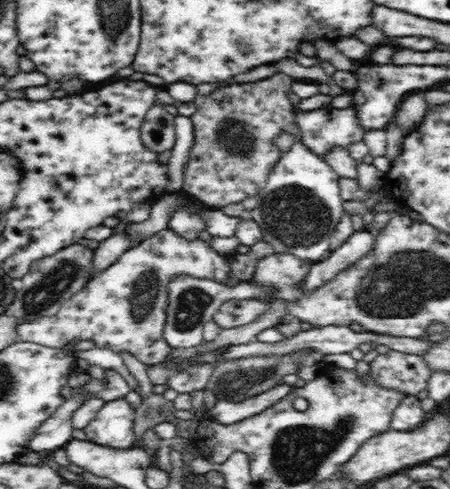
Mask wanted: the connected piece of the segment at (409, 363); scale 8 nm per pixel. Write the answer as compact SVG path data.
M392 349L385 354L372 355L369 359L370 373L376 379L380 387L396 389L408 395L417 395L420 390L426 390L428 378L430 378L430 367L420 355L396 352Z

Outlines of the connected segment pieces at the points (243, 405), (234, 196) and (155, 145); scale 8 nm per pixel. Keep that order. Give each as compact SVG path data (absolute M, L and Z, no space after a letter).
M280 382L280 384L272 386L272 388L268 388L266 392L250 396L250 398L244 398L240 402L216 400L216 404L210 410L207 410L207 414L222 424L234 424L238 420L247 419L256 413L262 412L265 408L276 404L276 401L284 398L293 388L288 383Z
M274 74L266 80L220 87L208 96L195 97L197 110L191 117L195 139L184 172L183 190L188 195L210 208L220 209L255 196L266 187L268 175L280 158L272 138L280 132L290 132L300 139L292 102L278 98L290 90L292 82L294 78L288 74Z
M157 102L148 110L140 124L140 141L144 147L158 153L170 151L175 145L175 117Z

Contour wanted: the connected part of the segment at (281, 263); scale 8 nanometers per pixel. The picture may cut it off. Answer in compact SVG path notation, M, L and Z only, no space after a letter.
M292 253L267 255L257 262L253 282L271 287L282 300L299 300L304 294L299 283L306 278L315 261L298 259Z

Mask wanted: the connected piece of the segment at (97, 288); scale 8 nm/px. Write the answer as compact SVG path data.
M168 228L160 230L92 276L82 290L60 306L55 316L20 323L17 336L22 342L48 348L62 348L79 340L91 340L96 348L108 348L118 354L128 352L147 366L160 364L172 349L163 337L169 284L177 276L186 275L226 285L234 278L230 261L204 239L188 240Z

